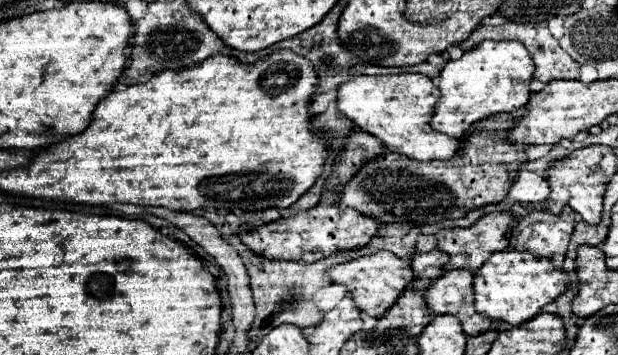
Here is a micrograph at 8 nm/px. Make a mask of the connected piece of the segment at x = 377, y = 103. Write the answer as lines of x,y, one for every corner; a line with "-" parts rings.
397,74
397,76
355,76
339,86
337,106
353,124
377,136
387,150
405,154
415,160
449,160
459,148
461,140
431,128
431,116
439,100
439,88
429,76
423,74

